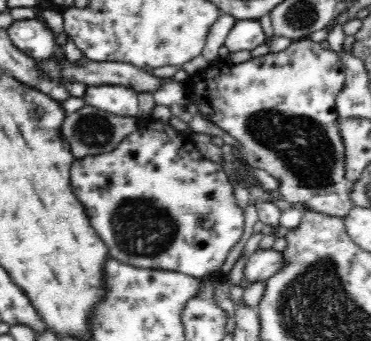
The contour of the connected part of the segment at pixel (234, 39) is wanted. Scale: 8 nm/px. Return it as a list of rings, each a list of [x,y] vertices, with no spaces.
[[[236,20],[225,39],[225,45],[232,53],[251,51],[258,45],[268,43],[262,29],[258,21]]]

